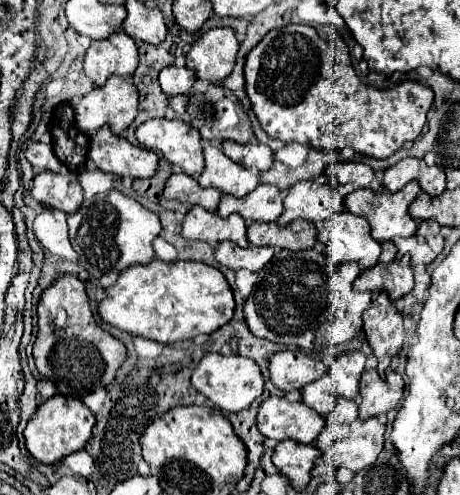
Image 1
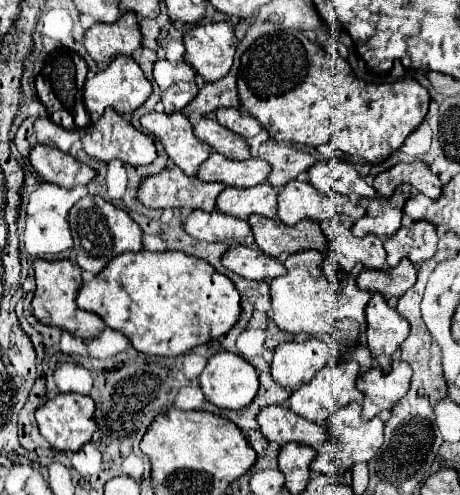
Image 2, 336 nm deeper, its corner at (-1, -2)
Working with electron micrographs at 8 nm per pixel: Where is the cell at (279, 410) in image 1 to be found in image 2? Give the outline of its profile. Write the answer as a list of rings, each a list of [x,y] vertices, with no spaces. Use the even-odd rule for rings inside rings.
[[[282,405],[264,407],[260,411],[258,425],[260,425],[260,431],[264,433],[264,437],[268,441],[276,441],[278,445],[286,445],[290,441],[300,441],[318,451],[320,443],[324,443],[324,439],[326,439],[324,425],[312,423]]]

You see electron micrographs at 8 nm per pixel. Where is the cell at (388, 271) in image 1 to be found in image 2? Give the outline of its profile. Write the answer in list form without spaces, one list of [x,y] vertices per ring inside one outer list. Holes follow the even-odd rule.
[[[402,259],[396,267],[382,267],[376,271],[362,271],[356,279],[360,289],[368,287],[376,293],[382,293],[386,299],[402,297],[416,283],[416,269],[408,259]]]

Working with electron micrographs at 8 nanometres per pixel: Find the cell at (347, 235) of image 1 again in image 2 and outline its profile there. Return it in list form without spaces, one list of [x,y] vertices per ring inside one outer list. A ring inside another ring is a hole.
[[[335,193],[330,197],[334,205],[334,215],[328,221],[320,221],[322,232],[326,228],[326,237],[330,243],[330,257],[338,261],[338,265],[350,273],[356,263],[362,263],[366,269],[382,269],[386,263],[386,251],[378,235],[354,237],[350,227],[365,215],[365,210],[359,206],[359,216],[351,217],[344,211],[345,203],[350,202],[347,196]]]

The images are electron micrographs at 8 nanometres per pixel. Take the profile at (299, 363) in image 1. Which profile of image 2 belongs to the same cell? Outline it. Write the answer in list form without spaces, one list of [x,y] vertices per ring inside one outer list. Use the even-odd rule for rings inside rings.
[[[320,339],[290,341],[274,349],[272,377],[282,387],[296,391],[314,379],[314,375],[327,365],[330,347]]]

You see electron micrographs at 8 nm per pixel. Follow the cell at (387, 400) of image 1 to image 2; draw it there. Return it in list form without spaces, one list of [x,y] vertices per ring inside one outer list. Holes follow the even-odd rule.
[[[394,361],[390,371],[384,373],[382,367],[372,367],[356,381],[356,387],[364,393],[362,417],[372,419],[382,409],[392,409],[408,391],[412,369],[404,361]]]

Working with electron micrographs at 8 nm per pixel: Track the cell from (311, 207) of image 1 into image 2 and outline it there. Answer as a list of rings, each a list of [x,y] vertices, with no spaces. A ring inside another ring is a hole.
[[[298,179],[286,183],[278,195],[278,217],[286,225],[294,225],[300,219],[328,221],[334,213],[334,205],[330,203],[328,195]]]

